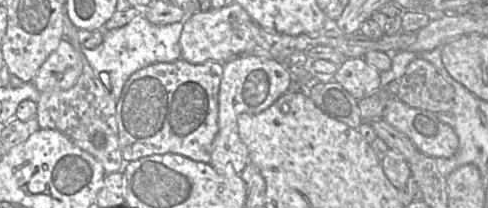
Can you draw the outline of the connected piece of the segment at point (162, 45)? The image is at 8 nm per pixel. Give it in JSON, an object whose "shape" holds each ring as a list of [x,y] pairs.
{"shape":[[[138,16],[120,28],[103,30],[103,42],[94,49],[83,48],[82,55],[117,102],[124,84],[133,73],[154,63],[174,62],[181,58],[179,40],[183,27],[184,21],[159,26],[144,16]]]}

